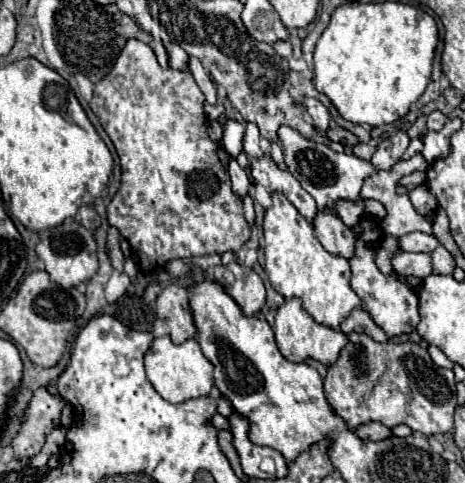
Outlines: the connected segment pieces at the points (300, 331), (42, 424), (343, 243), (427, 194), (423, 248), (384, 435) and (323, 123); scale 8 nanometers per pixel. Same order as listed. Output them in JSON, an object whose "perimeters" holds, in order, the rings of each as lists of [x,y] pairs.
{"perimeters":[[[[290,298],[286,300],[278,312],[276,312],[276,320],[274,320],[274,336],[276,336],[276,344],[282,352],[282,356],[286,360],[292,360],[292,362],[304,362],[306,358],[314,358],[326,366],[334,364],[340,350],[346,346],[348,338],[344,332],[340,330],[332,330],[328,326],[322,326],[318,324],[304,308],[302,308],[302,300],[298,298]]],[[[38,388],[34,392],[32,400],[28,402],[26,418],[10,442],[16,458],[32,458],[42,450],[46,436],[60,426],[60,412],[64,406],[66,400],[52,396],[46,388]]],[[[330,208],[318,210],[318,216],[314,216],[314,236],[328,252],[344,258],[354,256],[354,236],[350,228],[330,212]]],[[[426,185],[415,187],[409,191],[408,195],[412,206],[414,206],[414,210],[416,210],[418,214],[422,214],[422,216],[426,216],[426,214],[430,214],[430,212],[434,212],[434,210],[438,208],[434,194],[428,190]]],[[[410,232],[400,238],[400,246],[406,252],[432,252],[440,246],[436,236],[424,234],[424,232]]],[[[368,422],[364,426],[360,426],[360,430],[356,430],[356,434],[362,438],[362,440],[372,440],[372,442],[378,442],[378,440],[388,440],[392,436],[390,428],[386,428],[384,424],[380,422]]],[[[304,98],[304,106],[306,106],[306,112],[310,114],[310,118],[314,120],[314,126],[318,130],[326,132],[330,128],[330,112],[328,112],[328,108],[316,98]]]]}

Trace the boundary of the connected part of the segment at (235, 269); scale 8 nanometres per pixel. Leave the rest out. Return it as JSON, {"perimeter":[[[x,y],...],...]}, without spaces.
{"perimeter":[[[230,262],[226,266],[216,266],[212,272],[214,272],[214,280],[218,282],[224,276],[224,272],[232,272],[236,282],[228,288],[230,296],[238,302],[238,306],[246,316],[254,316],[260,312],[260,308],[266,302],[266,290],[262,278],[252,268],[246,268],[238,262]]]}

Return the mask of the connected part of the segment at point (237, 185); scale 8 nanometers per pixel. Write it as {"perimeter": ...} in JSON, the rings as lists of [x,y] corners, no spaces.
{"perimeter":[[[228,154],[228,172],[230,172],[230,178],[232,178],[232,188],[234,192],[242,198],[244,194],[248,194],[248,186],[250,186],[250,180],[244,172],[244,168],[238,166],[238,162]]]}

